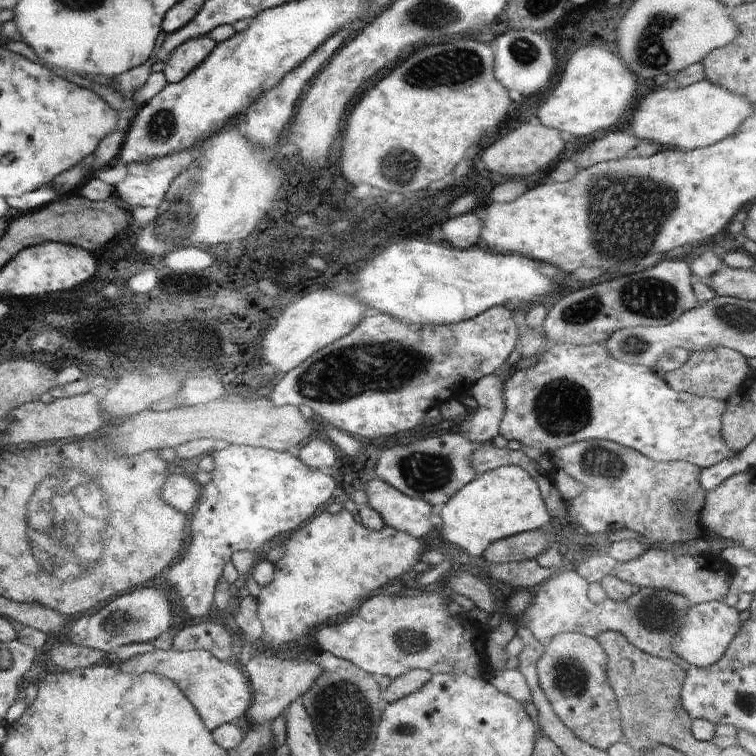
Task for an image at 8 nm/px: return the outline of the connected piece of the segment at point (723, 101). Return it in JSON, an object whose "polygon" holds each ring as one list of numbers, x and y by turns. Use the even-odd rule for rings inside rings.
{"polygon":[[704,79,677,90,654,90,638,106,638,114,630,120,632,134,640,140,658,142,664,146,676,146,678,150,694,150,710,146,732,134,742,120,755,114,753,106,744,96,738,96,714,82]]}

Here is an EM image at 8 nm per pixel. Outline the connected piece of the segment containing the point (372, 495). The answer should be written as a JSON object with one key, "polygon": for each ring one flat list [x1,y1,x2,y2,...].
{"polygon":[[370,480,363,487,368,495,368,505,382,516,385,525,393,530,408,532,422,538,430,528,430,504,424,500,401,494,384,480]]}

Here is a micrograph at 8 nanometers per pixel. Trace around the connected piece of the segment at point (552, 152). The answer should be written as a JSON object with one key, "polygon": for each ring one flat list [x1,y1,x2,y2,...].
{"polygon":[[520,124,516,130,508,132,506,136,502,136,494,144,490,144,484,150,482,160,490,172,496,172,502,176,512,176,512,178,532,176,532,174,540,172,540,168,548,170,552,166,552,162,556,160,556,156,560,154,560,150,564,148,558,134,560,132,556,132,554,128,540,126,540,124]]}

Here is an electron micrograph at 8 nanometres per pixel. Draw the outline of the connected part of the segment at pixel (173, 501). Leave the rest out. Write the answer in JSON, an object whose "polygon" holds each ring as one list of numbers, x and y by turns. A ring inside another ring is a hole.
{"polygon":[[191,473,171,474,166,478,164,488,166,490,162,492,162,498,166,498,166,502,170,502,170,506,174,506,176,510,182,510,182,514,188,514,192,508,195,508,194,504,200,492,196,490,196,484,192,482]]}

